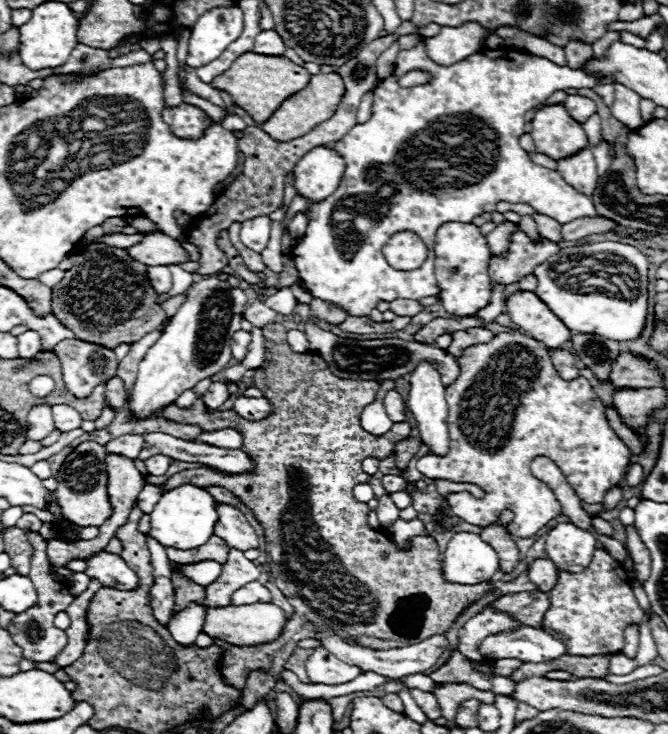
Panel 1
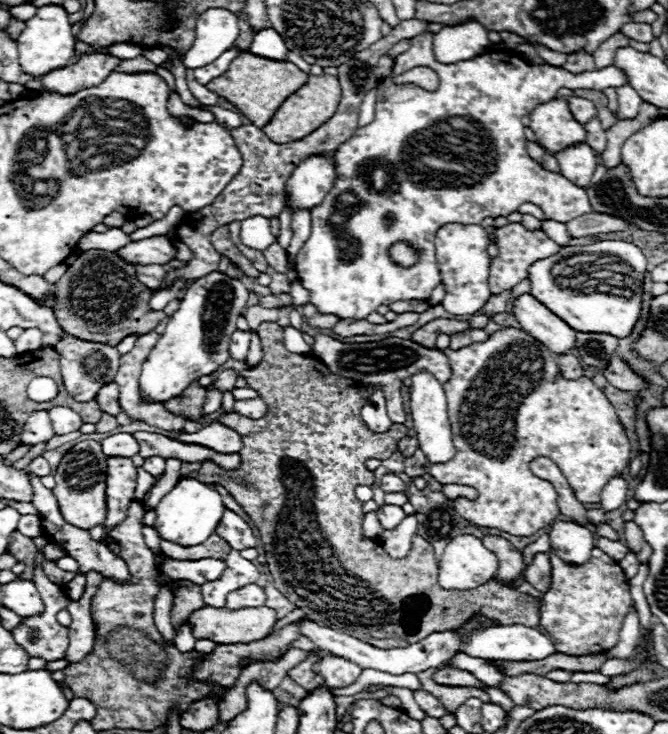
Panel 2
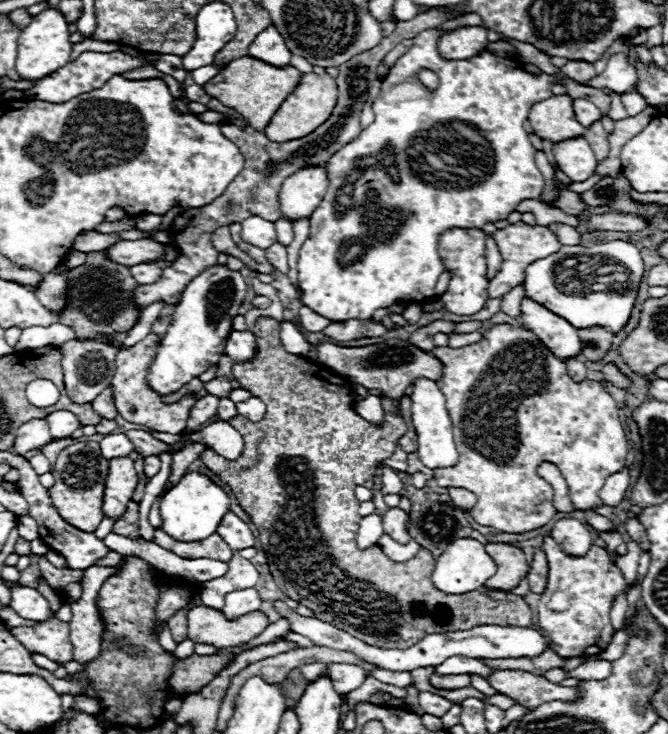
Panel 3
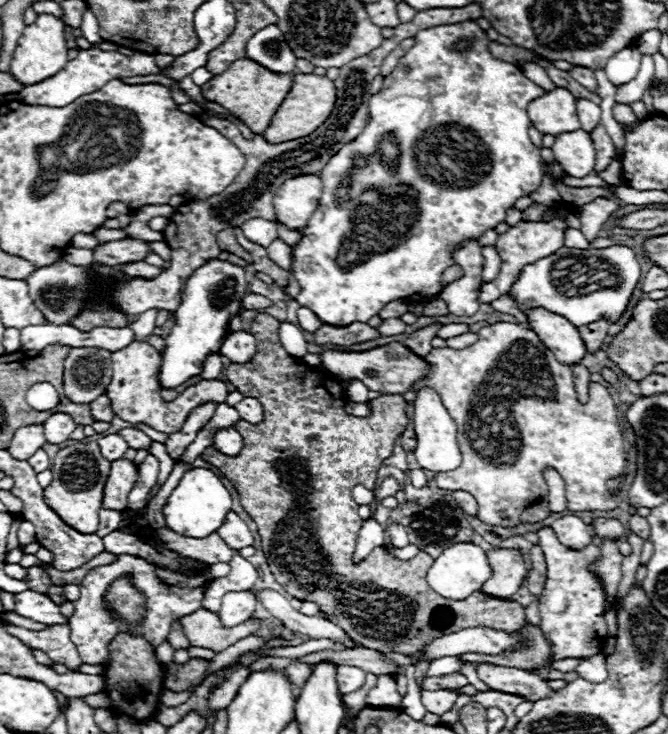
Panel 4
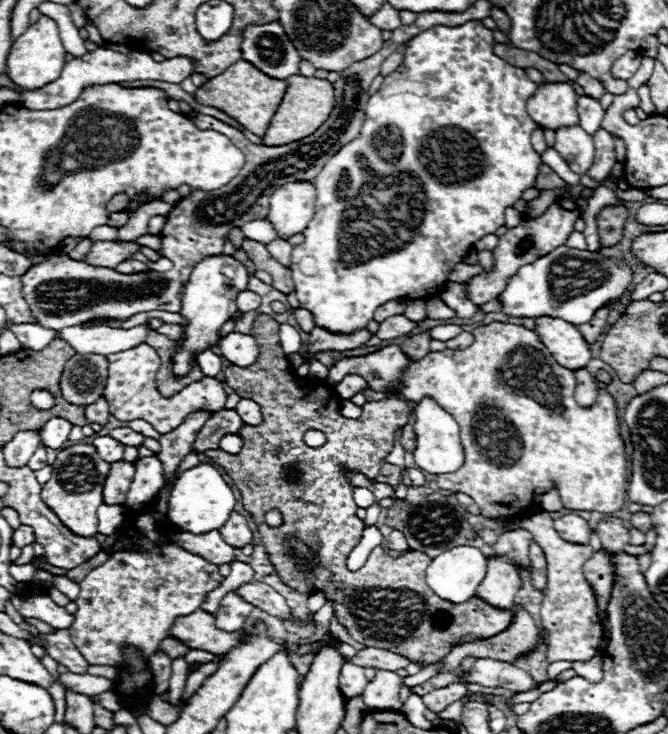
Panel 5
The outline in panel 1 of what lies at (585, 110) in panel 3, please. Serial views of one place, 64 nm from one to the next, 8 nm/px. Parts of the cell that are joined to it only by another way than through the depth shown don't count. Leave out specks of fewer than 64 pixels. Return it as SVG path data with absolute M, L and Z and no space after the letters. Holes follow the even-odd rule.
M568 96L564 102L568 114L576 120L576 122L586 122L592 114L596 114L596 106L590 98L584 96Z

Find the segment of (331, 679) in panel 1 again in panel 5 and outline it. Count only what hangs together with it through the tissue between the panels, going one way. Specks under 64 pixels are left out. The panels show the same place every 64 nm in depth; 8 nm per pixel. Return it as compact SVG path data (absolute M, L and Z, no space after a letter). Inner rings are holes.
M344 664L344 668L340 670L340 690L346 698L350 696L360 696L366 688L368 680L364 676L364 668L356 666L356 664Z

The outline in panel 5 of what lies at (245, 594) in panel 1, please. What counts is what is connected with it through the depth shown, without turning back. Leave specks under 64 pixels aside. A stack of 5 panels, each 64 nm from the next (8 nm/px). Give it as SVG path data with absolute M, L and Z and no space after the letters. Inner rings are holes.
M226 594L220 600L220 608L214 614L216 616L216 626L224 632L236 632L240 628L244 628L244 622L248 618L248 614L252 612L252 604L248 604L246 600L242 600L236 594Z

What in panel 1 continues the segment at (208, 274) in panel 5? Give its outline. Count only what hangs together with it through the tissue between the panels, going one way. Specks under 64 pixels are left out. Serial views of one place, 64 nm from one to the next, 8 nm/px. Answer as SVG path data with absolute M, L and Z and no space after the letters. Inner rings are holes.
M216 276L192 284L186 290L186 302L168 320L160 340L140 362L130 412L138 418L148 418L154 410L172 404L180 392L186 392L200 380L224 370L232 358L230 342L232 334L240 330L246 300L242 288L232 288L228 280Z

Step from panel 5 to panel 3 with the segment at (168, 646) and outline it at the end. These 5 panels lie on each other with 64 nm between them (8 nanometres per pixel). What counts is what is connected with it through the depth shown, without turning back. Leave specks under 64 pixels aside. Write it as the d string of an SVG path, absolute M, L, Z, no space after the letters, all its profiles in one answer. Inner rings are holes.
M180 610L178 614L174 614L174 616L168 620L168 628L170 628L172 638L174 638L176 644L178 644L180 640L186 640L186 612L188 612L188 610Z

